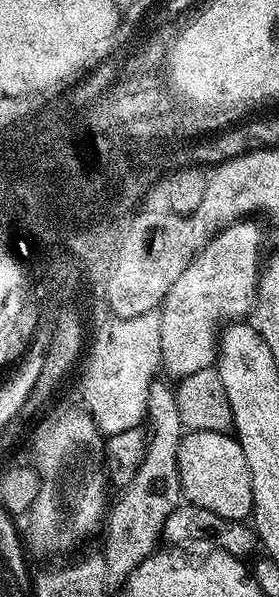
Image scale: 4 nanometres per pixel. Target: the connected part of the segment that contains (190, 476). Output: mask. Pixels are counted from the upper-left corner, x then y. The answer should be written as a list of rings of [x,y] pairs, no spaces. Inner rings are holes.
[[[188,431],[178,447],[180,491],[185,502],[198,509],[209,509],[231,521],[252,516],[252,476],[239,440],[228,433]]]

